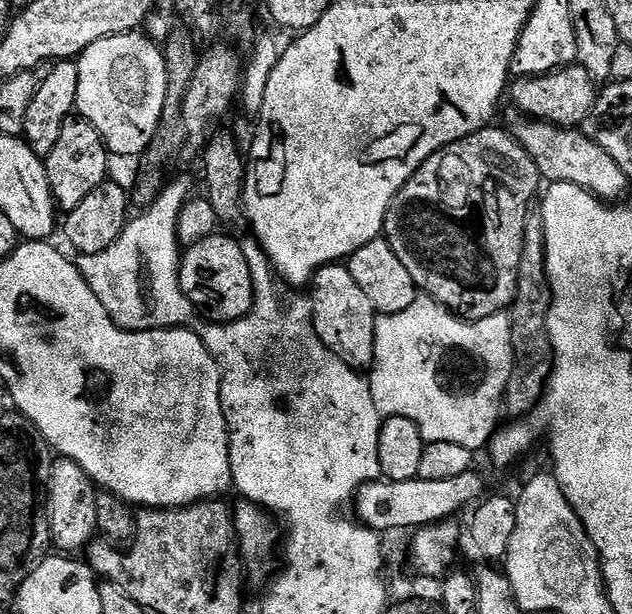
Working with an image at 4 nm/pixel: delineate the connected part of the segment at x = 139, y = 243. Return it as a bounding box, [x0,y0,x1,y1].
[77,180,197,331]

